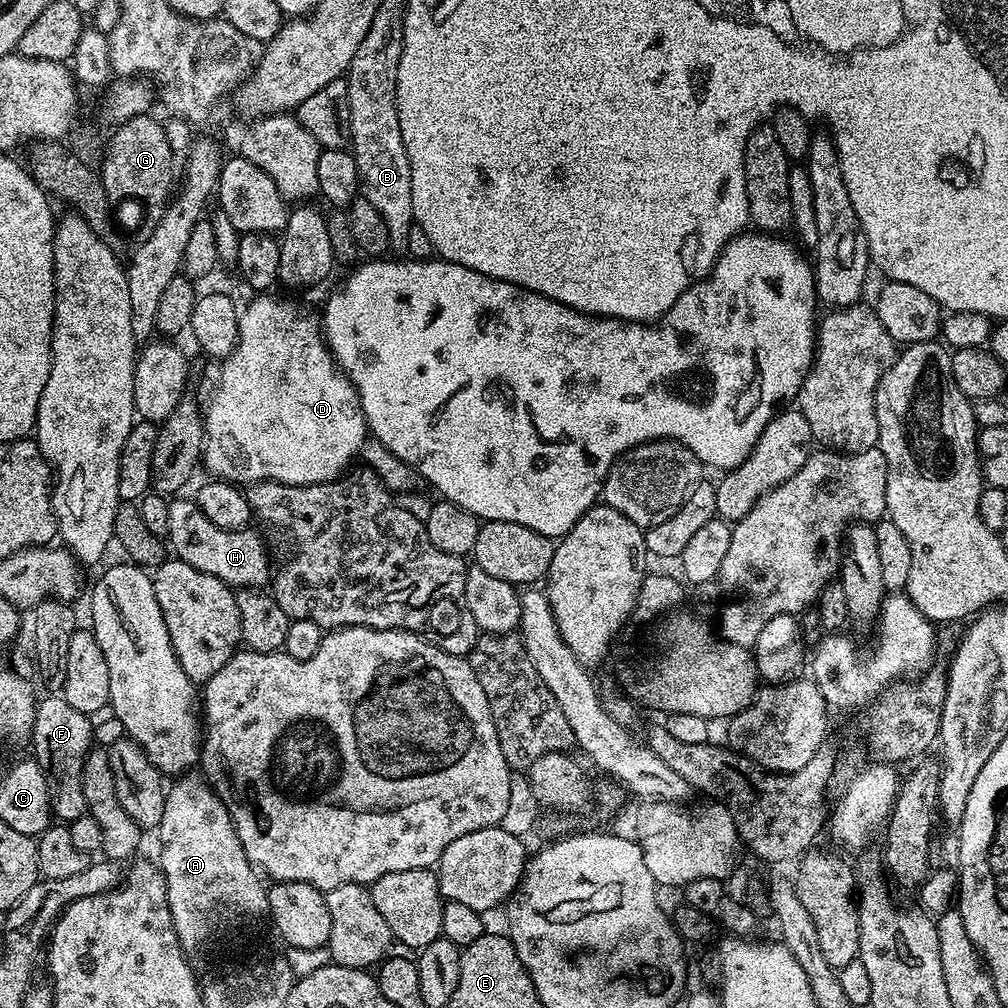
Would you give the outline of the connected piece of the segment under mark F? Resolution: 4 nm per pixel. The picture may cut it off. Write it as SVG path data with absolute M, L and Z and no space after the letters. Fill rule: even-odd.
M48 694L36 705L34 730L30 737L30 745L36 753L36 764L44 771L46 786L50 794L50 806L53 817L57 821L67 822L74 818L82 818L88 812L88 803L82 794L82 770L89 752L94 747L92 733L94 727L89 720L89 713L74 710L63 695Z

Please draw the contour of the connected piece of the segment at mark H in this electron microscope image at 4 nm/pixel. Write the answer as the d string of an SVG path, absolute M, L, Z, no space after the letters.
M172 498L168 501L168 509L170 510L169 525L166 540L177 557L185 560L190 566L194 566L200 572L210 574L214 578L218 578L222 583L228 585L233 590L241 588L263 589L270 580L270 568L268 572L268 552L264 549L264 540L255 532L255 527L249 526L238 530L237 532L227 532L218 526L214 526L210 522L210 518L206 518L206 514L202 514L202 510L197 506L195 499L180 500L181 498Z

